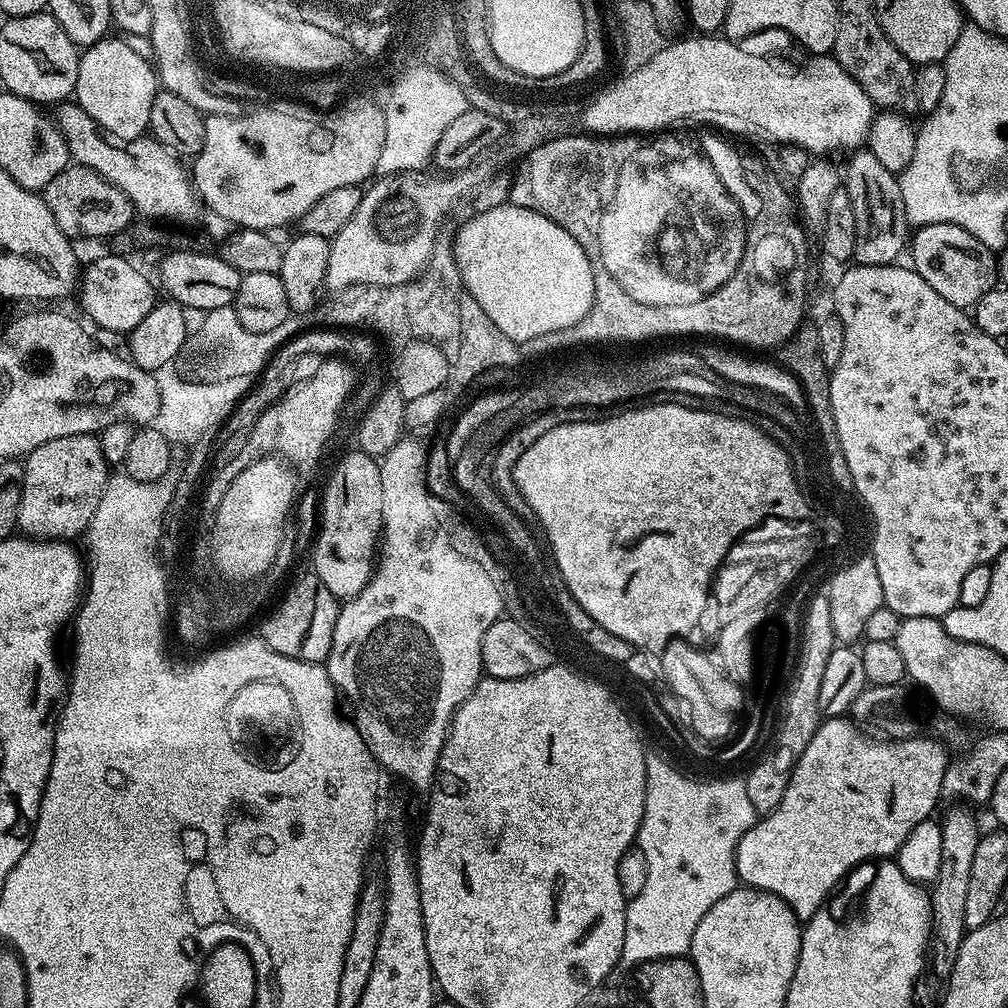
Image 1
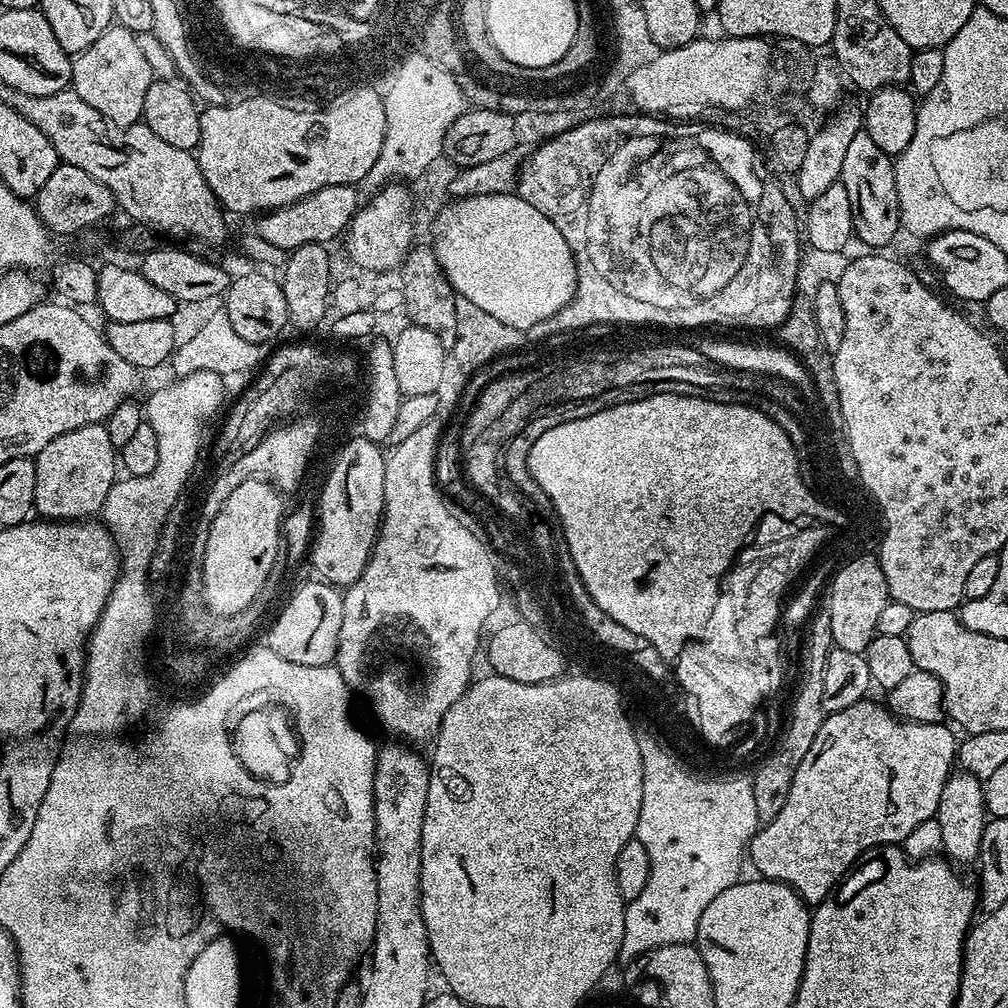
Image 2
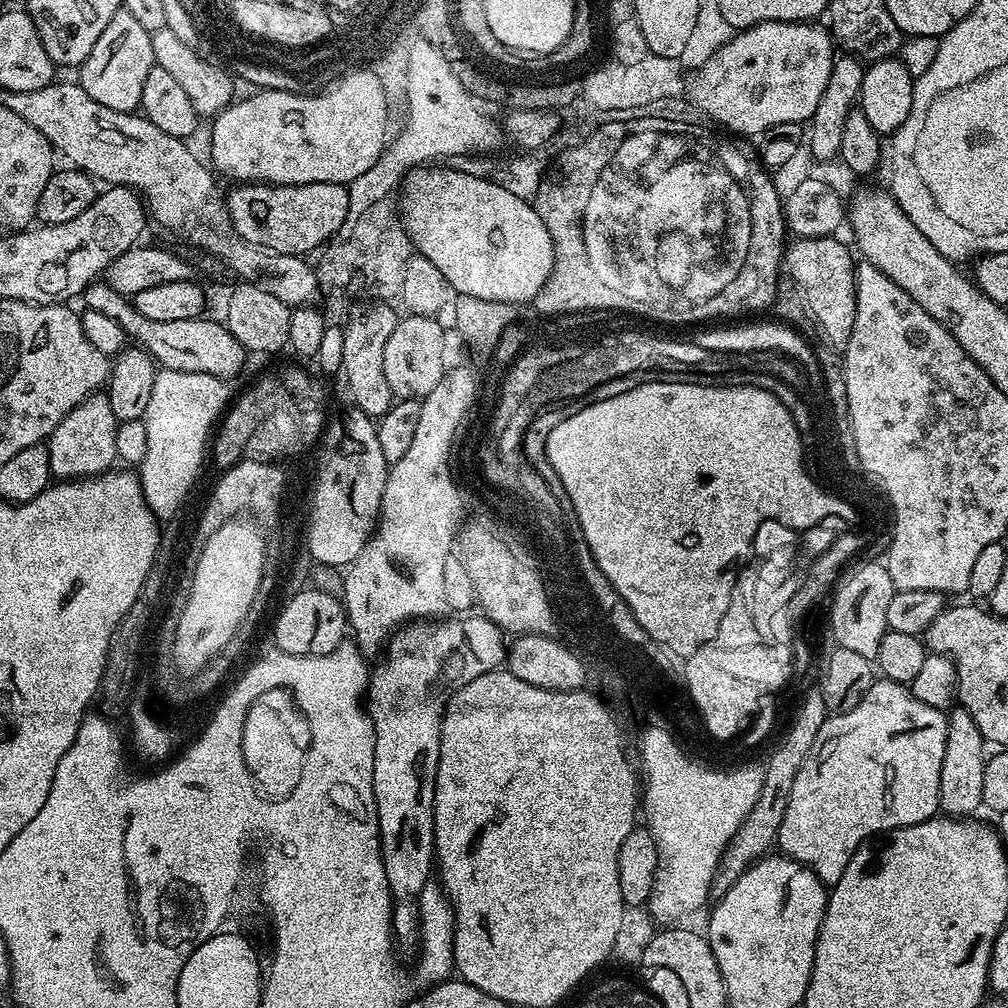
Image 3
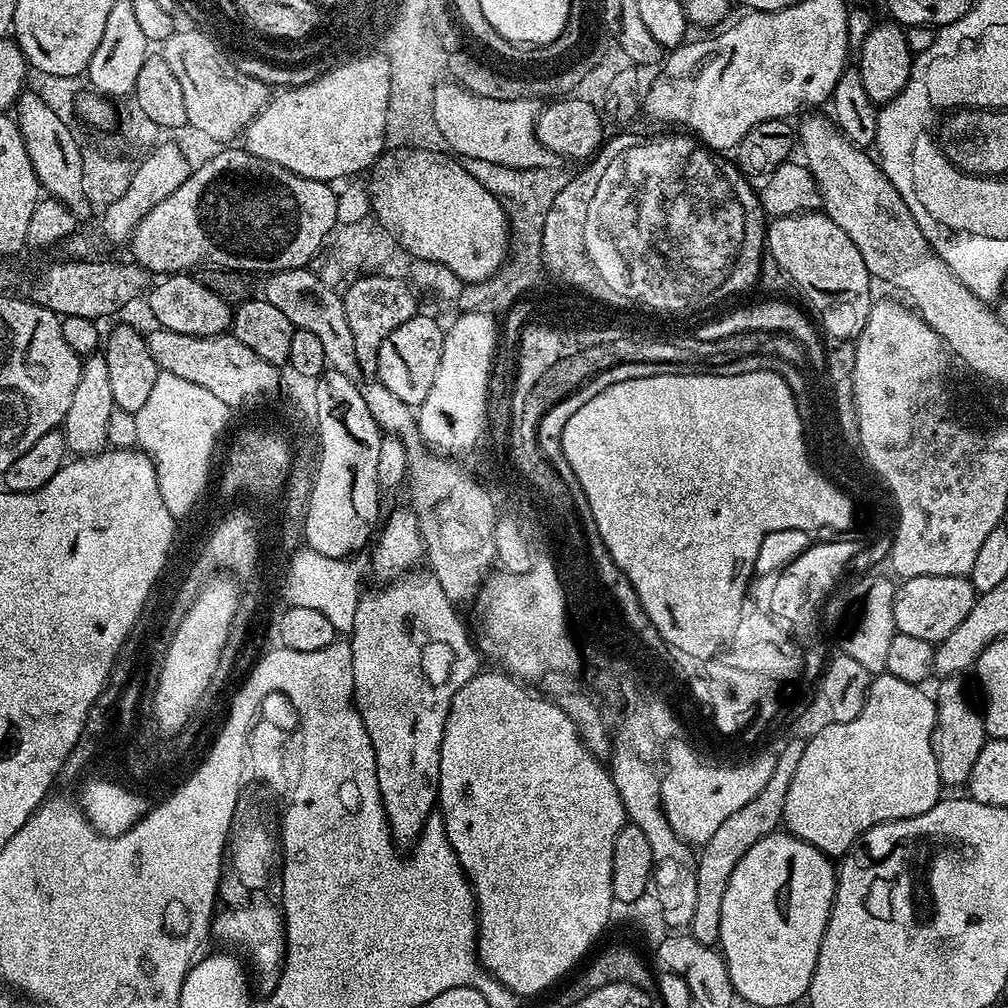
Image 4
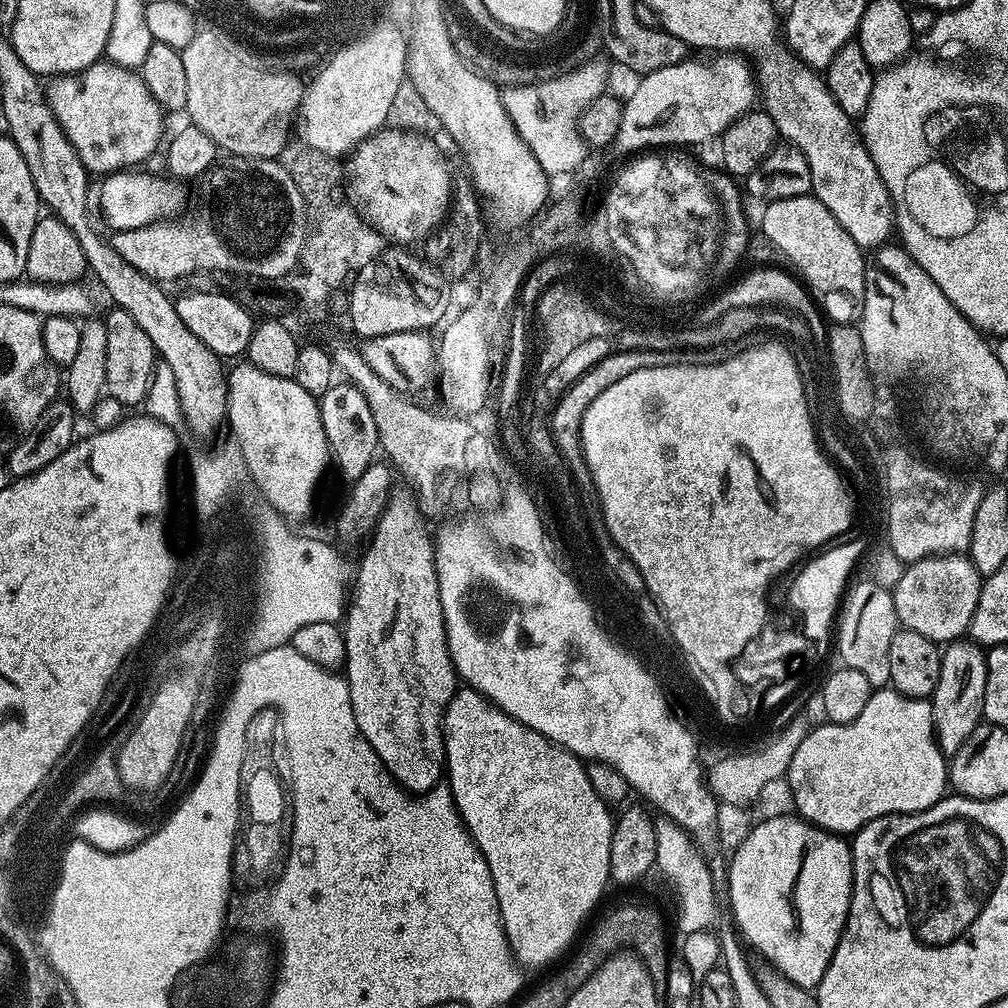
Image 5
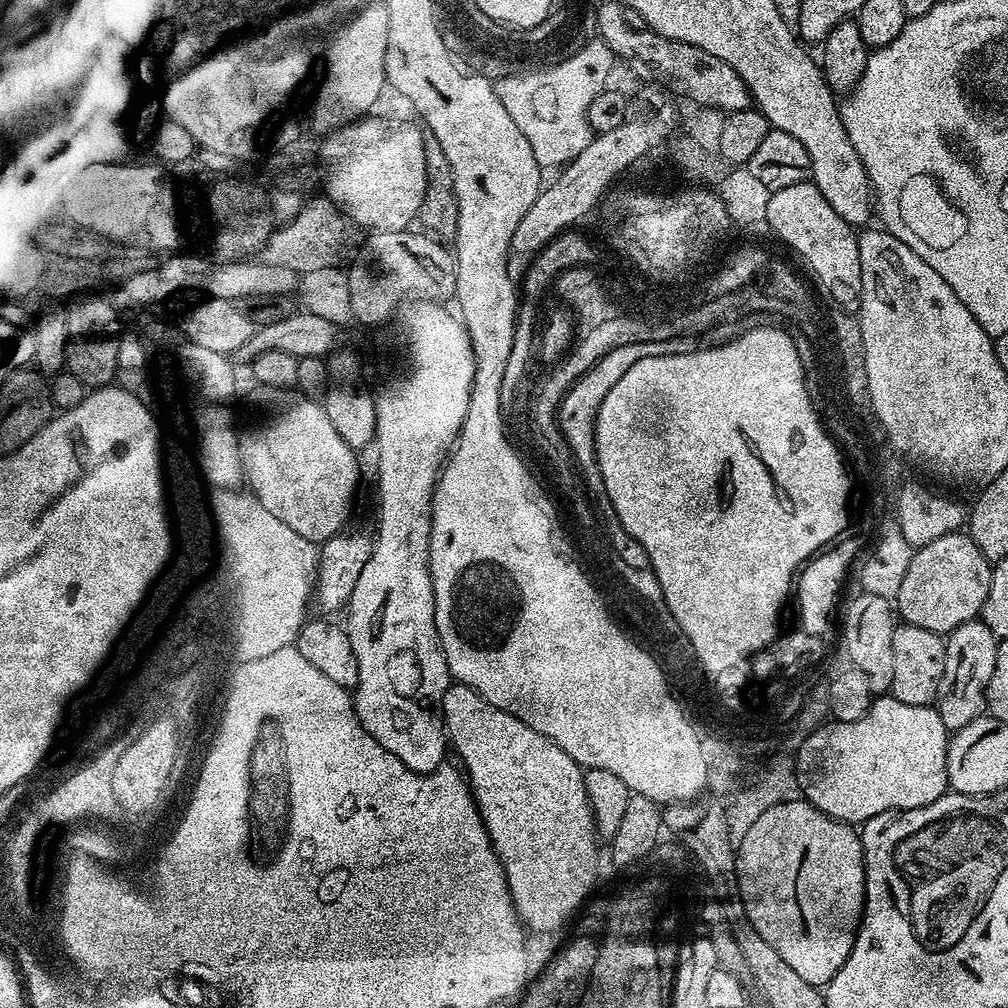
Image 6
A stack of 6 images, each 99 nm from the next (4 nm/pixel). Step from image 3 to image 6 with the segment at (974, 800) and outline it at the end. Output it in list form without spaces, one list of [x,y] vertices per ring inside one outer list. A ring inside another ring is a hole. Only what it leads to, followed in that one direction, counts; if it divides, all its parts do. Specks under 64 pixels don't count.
[[[983,619],[967,620],[962,626],[947,633],[946,670],[942,674],[942,682],[938,686],[938,694],[934,707],[942,718],[944,727],[955,730],[966,722],[974,722],[974,718],[985,715],[988,707],[988,687],[994,674],[996,646],[998,637],[987,628]]]

